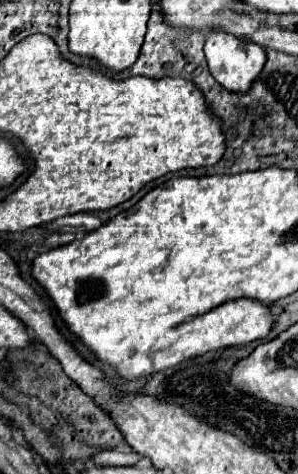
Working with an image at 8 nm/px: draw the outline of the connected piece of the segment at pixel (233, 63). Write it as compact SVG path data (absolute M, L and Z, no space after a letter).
M209 33L205 43L205 57L211 75L231 93L247 93L267 63L267 55L263 47L251 45L247 41L239 41L229 33Z

